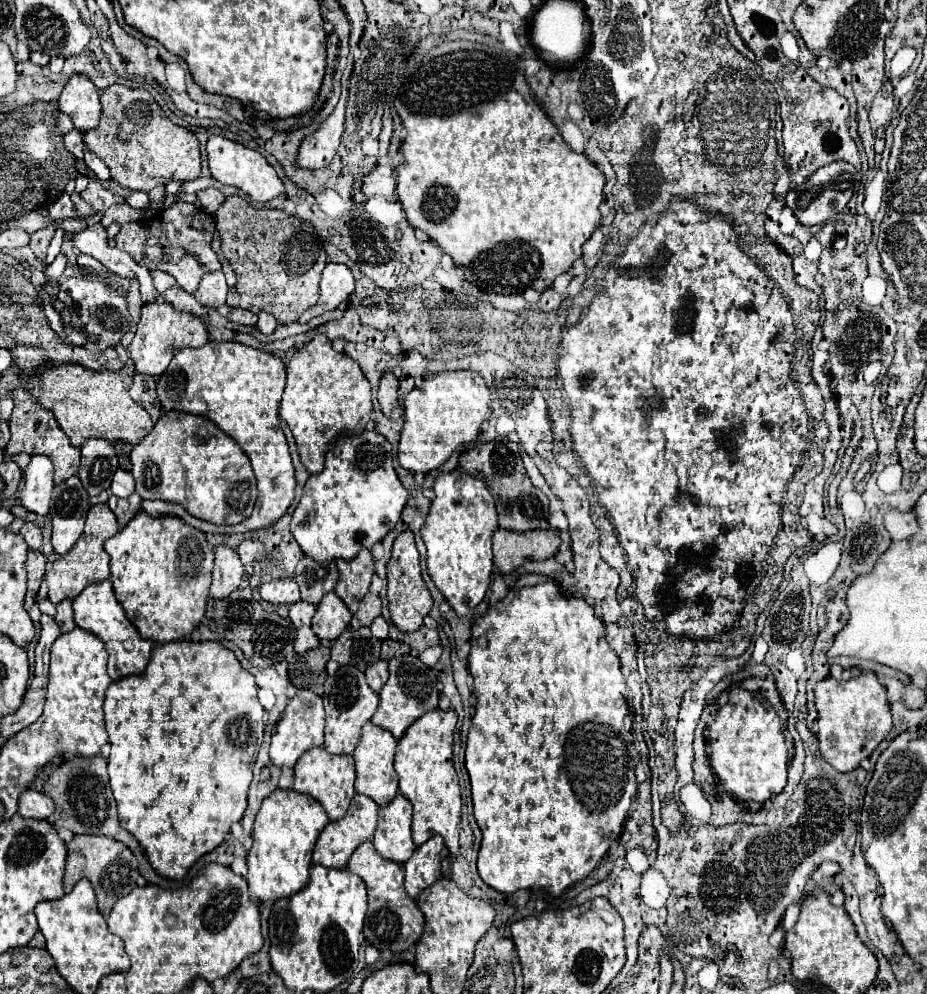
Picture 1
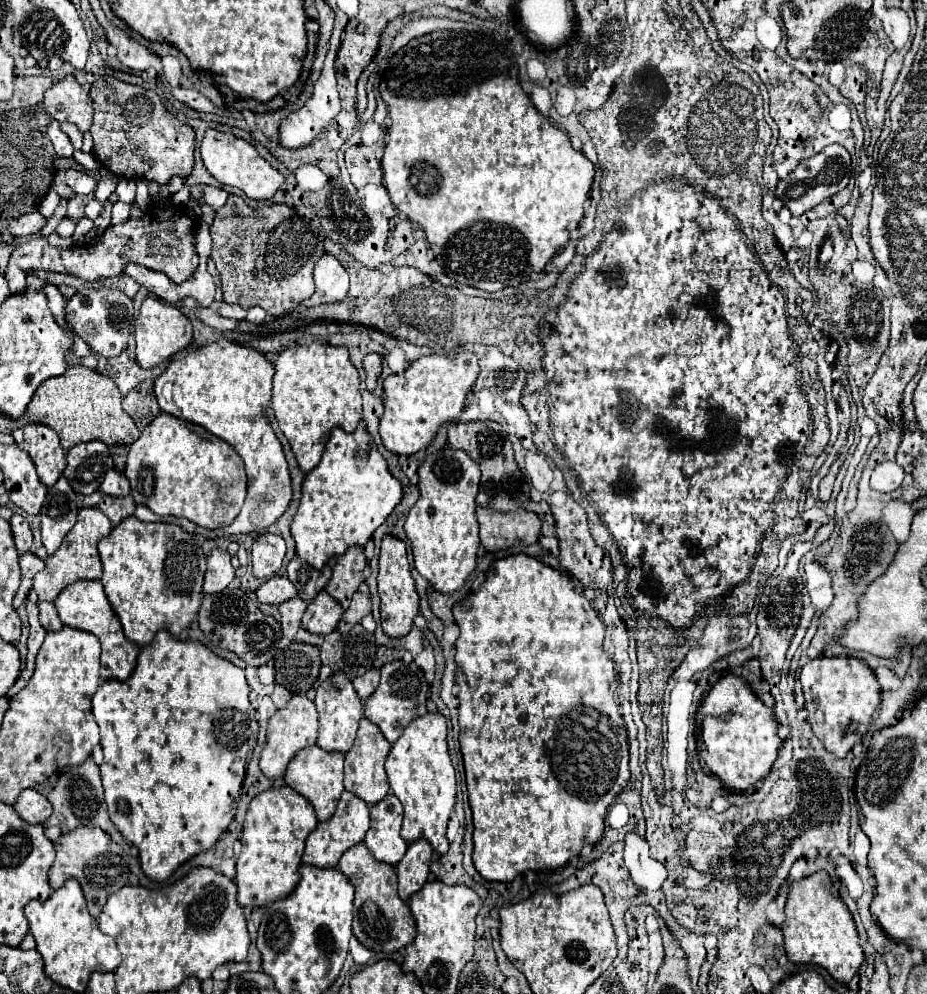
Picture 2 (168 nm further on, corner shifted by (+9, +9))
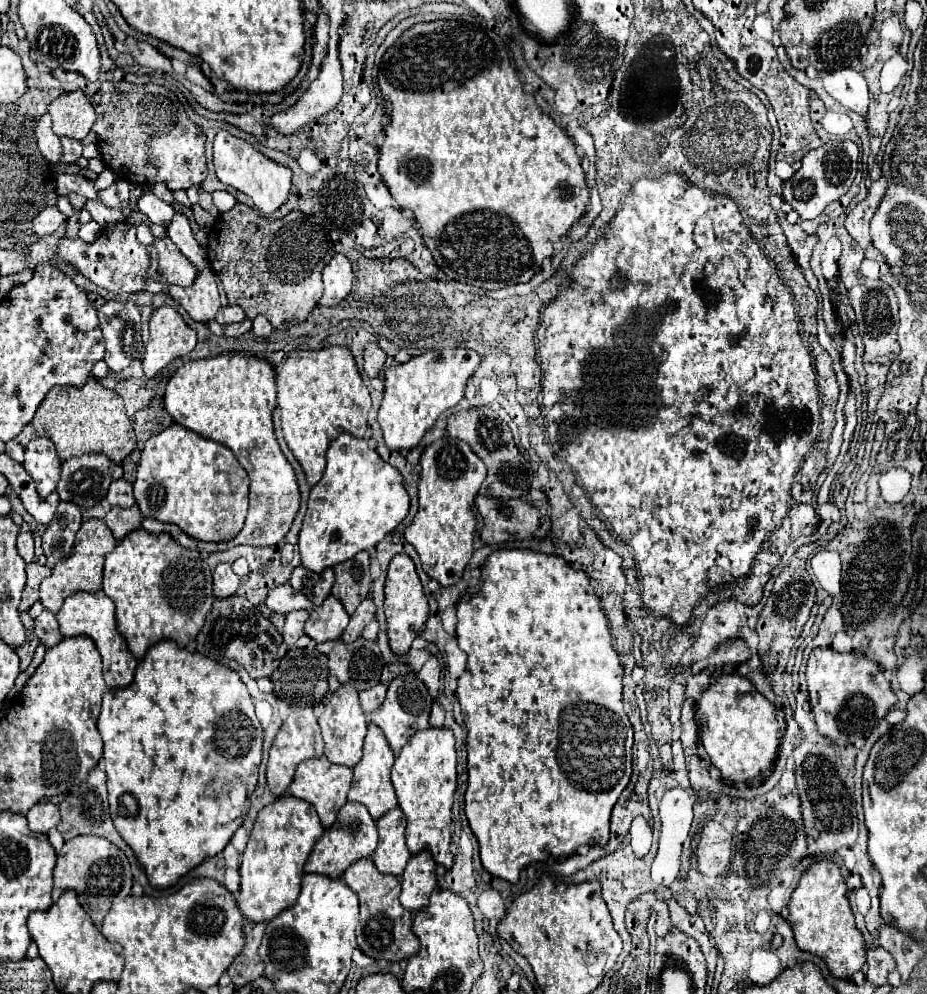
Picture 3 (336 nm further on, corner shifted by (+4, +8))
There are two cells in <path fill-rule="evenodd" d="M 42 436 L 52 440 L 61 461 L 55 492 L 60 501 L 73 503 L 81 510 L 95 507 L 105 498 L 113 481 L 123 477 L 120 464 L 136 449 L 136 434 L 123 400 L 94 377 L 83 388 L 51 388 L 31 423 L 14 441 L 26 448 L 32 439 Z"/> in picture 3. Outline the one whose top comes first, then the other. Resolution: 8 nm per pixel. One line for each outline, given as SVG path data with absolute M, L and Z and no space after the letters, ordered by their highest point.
M90 377L83 388L62 385L55 385L54 388L51 388L51 391L47 393L47 396L37 408L37 413L31 423L23 427L22 432L19 432L14 441L26 448L32 439L42 436L52 440L61 463L85 454L103 454L114 464L120 465L136 449L136 434L123 400L113 390L101 385L101 381L96 380L94 377Z
M85 454L83 456L65 460L60 464L60 478L56 485L56 493L60 501L73 503L78 508L95 507L105 498L108 488L114 480L123 477L124 470L119 464L114 464L103 454Z

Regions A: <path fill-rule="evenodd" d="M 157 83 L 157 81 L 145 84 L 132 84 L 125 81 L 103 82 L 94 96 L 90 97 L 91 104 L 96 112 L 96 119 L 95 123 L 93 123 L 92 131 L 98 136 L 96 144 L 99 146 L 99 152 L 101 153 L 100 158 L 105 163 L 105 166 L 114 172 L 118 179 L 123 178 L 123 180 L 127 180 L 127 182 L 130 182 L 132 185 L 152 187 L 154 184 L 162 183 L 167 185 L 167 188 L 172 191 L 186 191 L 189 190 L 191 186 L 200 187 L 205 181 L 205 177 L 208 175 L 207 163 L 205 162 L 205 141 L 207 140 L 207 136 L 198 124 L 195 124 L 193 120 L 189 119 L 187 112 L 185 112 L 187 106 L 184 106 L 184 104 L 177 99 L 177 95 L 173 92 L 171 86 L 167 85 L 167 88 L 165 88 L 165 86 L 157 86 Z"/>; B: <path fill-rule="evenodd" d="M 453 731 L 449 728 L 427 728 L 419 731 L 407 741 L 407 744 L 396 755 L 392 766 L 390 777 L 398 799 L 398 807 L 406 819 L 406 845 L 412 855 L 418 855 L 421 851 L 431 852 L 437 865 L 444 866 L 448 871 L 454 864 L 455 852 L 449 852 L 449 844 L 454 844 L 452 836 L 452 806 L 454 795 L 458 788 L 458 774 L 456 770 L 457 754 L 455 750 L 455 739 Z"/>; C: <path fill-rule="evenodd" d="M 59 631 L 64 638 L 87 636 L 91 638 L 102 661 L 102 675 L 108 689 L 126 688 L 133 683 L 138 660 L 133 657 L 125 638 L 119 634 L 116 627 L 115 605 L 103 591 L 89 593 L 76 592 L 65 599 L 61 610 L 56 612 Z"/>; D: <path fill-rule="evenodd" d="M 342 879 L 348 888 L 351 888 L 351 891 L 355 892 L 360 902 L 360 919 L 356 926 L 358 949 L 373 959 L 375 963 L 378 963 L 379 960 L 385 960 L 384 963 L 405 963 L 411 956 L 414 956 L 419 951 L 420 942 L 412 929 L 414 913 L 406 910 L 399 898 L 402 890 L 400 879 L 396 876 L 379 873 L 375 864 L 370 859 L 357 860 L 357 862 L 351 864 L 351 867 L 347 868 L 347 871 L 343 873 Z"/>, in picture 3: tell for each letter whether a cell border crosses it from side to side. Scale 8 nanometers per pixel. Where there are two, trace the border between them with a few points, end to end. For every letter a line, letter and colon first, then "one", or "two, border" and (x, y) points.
A: one
B: one
C: one
D: one

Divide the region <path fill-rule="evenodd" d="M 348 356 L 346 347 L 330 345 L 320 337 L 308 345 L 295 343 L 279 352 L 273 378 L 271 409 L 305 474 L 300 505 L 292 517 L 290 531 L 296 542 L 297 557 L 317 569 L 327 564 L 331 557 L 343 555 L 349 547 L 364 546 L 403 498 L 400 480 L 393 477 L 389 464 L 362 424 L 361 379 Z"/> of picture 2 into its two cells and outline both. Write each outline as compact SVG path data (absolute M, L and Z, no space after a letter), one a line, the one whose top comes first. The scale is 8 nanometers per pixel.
M316 337L308 345L287 346L276 360L271 409L304 474L319 463L334 428L352 433L362 425L361 379L348 356L346 347L330 345Z
M359 425L352 433L334 428L322 458L302 482L300 505L290 524L297 557L321 569L331 557L343 555L349 547L364 546L402 498L400 480L391 474L365 426Z

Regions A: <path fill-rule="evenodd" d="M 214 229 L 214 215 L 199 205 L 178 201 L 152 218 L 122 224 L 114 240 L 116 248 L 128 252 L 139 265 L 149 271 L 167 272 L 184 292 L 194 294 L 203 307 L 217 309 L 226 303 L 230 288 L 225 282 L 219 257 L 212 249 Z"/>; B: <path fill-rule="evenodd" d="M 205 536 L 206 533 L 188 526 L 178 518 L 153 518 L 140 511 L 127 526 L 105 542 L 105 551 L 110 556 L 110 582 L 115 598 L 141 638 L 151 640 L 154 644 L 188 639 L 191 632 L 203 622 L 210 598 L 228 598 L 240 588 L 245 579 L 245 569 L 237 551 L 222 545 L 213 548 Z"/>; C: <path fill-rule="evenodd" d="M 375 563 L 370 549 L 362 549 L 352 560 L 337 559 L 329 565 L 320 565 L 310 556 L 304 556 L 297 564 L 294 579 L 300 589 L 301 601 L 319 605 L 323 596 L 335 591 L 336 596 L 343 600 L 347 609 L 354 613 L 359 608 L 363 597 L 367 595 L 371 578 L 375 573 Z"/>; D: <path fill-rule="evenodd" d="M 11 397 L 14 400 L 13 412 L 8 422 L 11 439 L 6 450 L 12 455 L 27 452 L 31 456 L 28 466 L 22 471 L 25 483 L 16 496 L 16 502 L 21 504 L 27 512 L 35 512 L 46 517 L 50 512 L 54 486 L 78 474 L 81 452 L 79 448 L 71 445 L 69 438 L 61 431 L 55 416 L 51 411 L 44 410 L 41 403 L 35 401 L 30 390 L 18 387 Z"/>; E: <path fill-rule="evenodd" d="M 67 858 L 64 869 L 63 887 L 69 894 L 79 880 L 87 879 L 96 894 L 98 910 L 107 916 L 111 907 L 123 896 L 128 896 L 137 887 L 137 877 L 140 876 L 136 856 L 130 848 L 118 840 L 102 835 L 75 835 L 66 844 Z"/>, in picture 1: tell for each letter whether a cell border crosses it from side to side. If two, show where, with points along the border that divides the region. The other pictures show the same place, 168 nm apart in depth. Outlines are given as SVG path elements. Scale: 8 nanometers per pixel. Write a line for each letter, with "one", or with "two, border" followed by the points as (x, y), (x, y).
A: two, border (220, 270), (209, 271), (200, 280), (194, 293)
B: two, border (215, 548), (213, 550), (213, 566), (209, 586), (210, 597)
C: two, border (336, 561), (338, 578), (334, 590)
D: two, border (31, 457), (36, 454), (44, 454), (50, 460), (53, 466), (53, 482), (55, 484)
E: one

